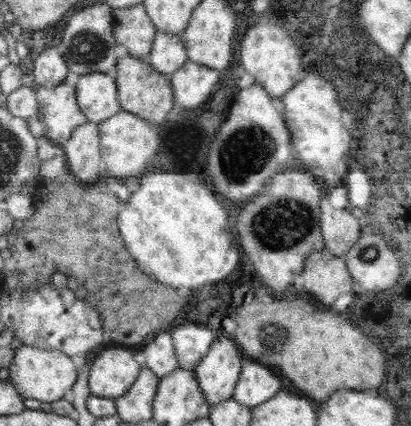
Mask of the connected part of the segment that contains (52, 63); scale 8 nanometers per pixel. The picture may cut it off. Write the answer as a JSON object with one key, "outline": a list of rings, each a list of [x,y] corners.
{"outline":[[[55,46],[45,47],[29,73],[29,82],[35,87],[56,87],[69,78],[72,78],[69,64]]]}

